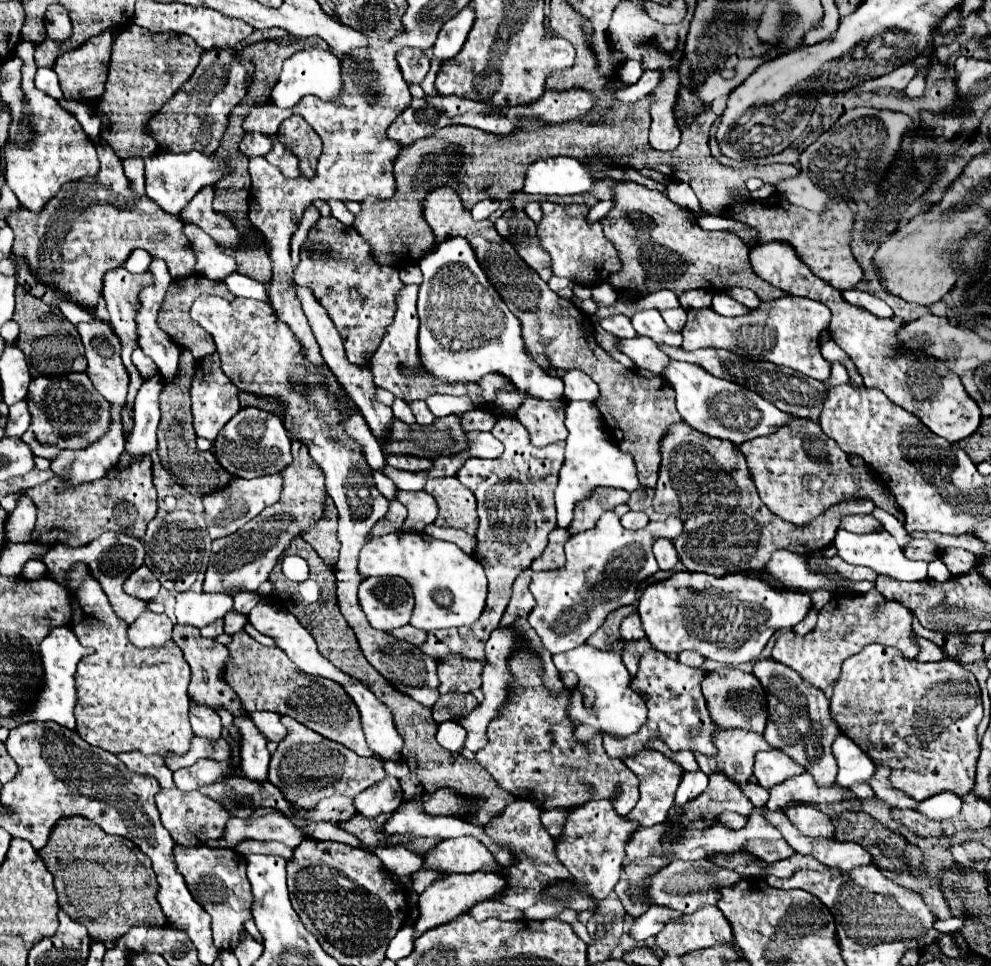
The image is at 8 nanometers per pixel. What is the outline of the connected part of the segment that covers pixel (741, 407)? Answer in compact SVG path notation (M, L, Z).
M670 361L670 365L664 369L662 377L668 381L668 385L676 391L676 407L682 419L694 427L700 433L706 433L710 437L728 439L734 445L740 445L748 439L754 439L754 419L788 419L788 413L778 411L772 403L764 401L754 391L734 383L716 379L714 375L708 375L702 367L696 367L692 363L680 363Z

